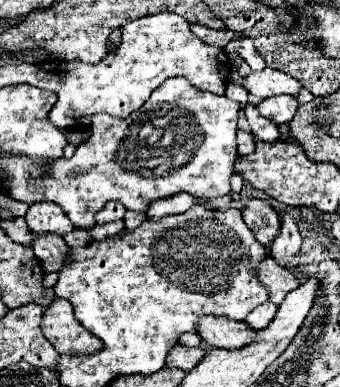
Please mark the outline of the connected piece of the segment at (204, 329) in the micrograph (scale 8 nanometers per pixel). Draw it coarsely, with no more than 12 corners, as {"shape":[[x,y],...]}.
{"shape":[[200,318],[198,336],[212,348],[238,350],[258,332],[246,322]]}

